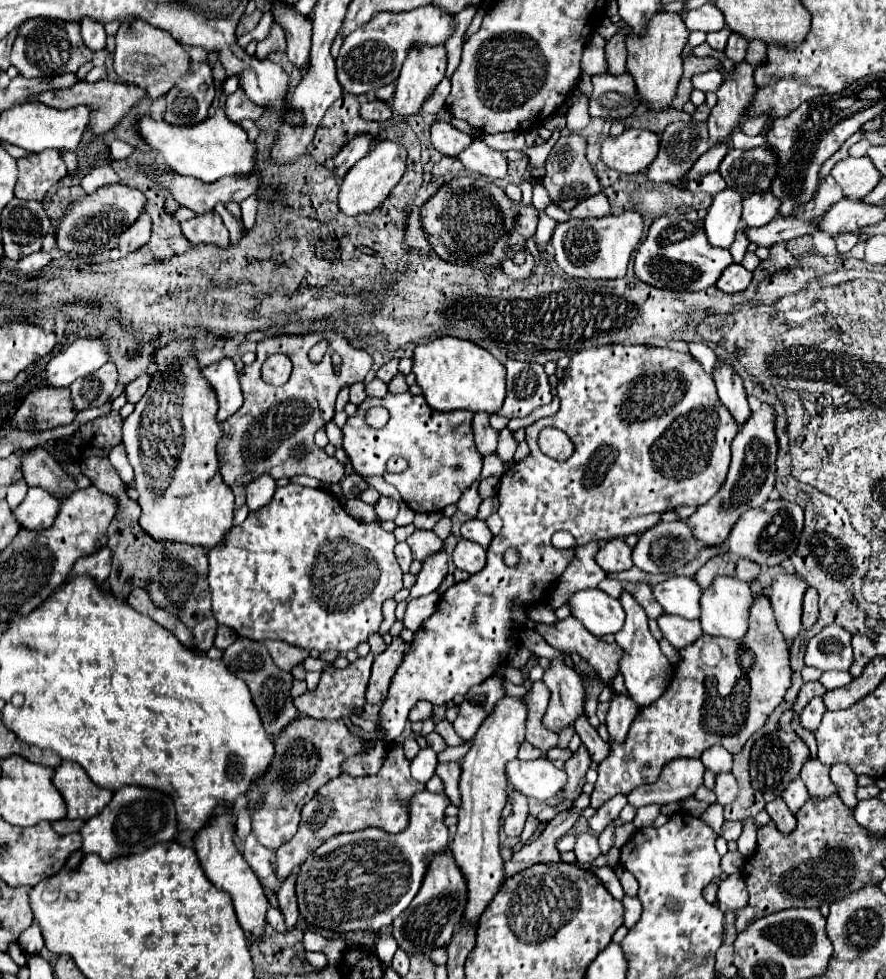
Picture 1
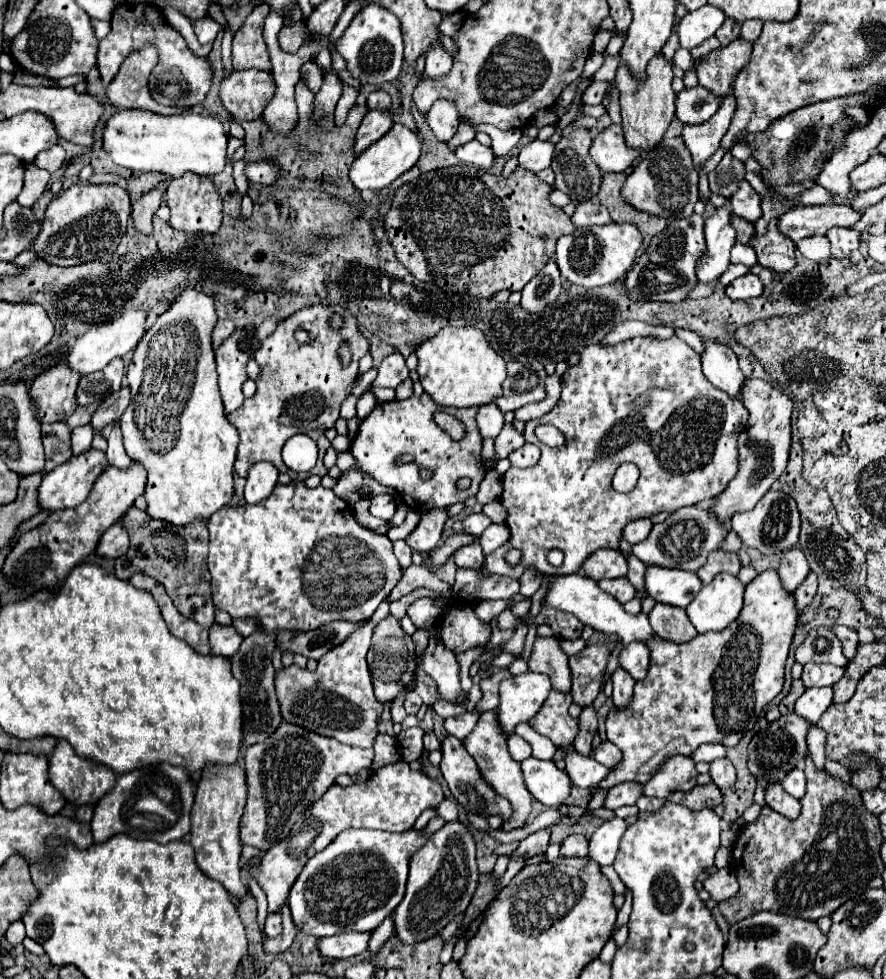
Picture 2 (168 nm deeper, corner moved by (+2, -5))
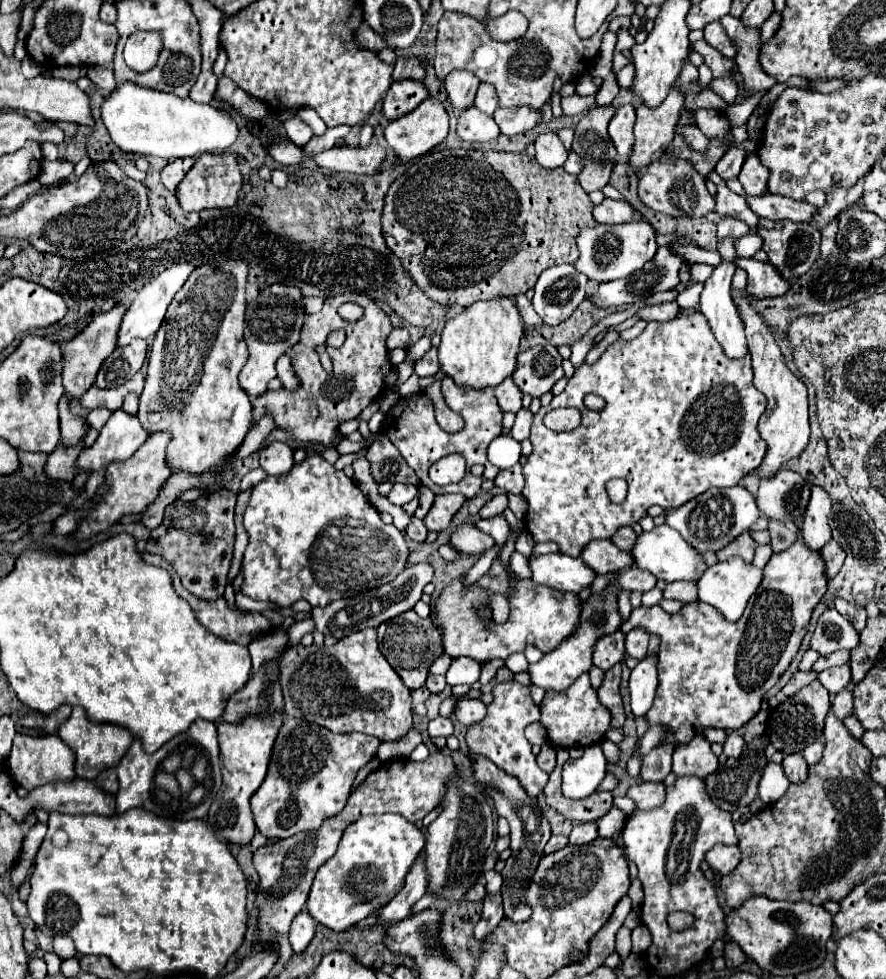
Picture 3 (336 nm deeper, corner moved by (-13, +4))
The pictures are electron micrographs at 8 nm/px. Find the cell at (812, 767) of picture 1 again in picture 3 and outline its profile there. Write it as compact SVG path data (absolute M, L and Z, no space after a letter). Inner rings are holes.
M845 687L839 695L835 695L833 701L831 701L831 705L833 705L835 717L841 719L841 721L845 721L847 715L851 715L851 711L853 711L853 703L851 703L851 687Z

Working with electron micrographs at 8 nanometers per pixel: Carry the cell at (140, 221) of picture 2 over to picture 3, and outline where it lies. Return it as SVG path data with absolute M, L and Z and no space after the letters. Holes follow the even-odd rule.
M175 159L175 161L169 161L167 167L161 171L161 181L163 185L175 193L177 185L181 183L181 179L185 177L185 173L191 169L191 165L195 163L195 159Z

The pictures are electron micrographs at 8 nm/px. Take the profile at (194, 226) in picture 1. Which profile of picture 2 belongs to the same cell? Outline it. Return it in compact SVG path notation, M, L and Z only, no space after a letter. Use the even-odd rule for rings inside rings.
M180 176L166 188L166 204L170 208L170 226L184 232L216 232L222 224L222 198L210 176Z

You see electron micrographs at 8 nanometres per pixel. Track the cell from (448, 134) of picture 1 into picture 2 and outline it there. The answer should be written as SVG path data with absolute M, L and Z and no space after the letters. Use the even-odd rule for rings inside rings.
M436 100L430 108L430 112L426 114L426 120L430 124L430 128L434 130L436 138L442 142L448 142L454 132L458 130L460 124L460 114L456 112L456 104L452 104L452 100Z

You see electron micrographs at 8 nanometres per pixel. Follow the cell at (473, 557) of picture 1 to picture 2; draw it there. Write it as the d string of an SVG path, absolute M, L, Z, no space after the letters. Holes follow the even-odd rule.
M474 542L470 546L456 550L454 560L456 560L456 566L462 566L462 568L482 568L484 566L484 552L482 552L480 544Z

